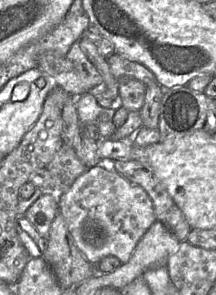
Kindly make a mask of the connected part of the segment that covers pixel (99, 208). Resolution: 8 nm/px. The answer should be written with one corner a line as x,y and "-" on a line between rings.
107,163
88,168
63,194
58,194
59,211
66,222
76,247
89,263
96,266
106,256
117,257
127,263
137,244
157,220
151,198
139,185
129,182

